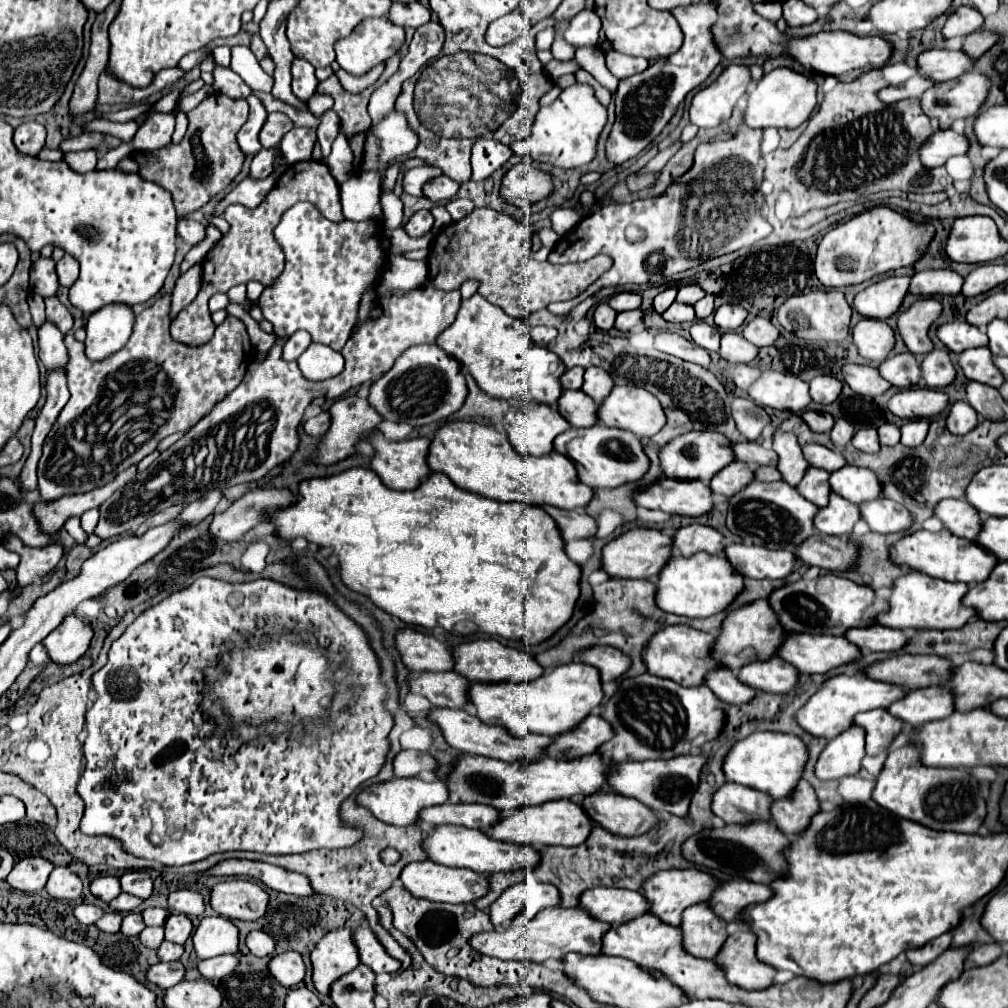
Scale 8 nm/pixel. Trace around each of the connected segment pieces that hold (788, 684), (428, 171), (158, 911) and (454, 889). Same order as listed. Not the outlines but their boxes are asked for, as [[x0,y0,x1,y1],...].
[[736,656,798,694],[402,166,442,198],[142,908,170,926],[400,860,488,904]]

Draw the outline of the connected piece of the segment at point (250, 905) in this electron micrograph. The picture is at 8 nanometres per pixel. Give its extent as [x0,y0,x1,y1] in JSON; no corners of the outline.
[210,880,268,920]

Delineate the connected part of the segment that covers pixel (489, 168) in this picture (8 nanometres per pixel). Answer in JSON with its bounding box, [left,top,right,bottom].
[470,138,512,180]

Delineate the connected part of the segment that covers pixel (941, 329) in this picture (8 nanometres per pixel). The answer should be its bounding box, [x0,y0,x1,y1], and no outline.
[936,320,988,354]

